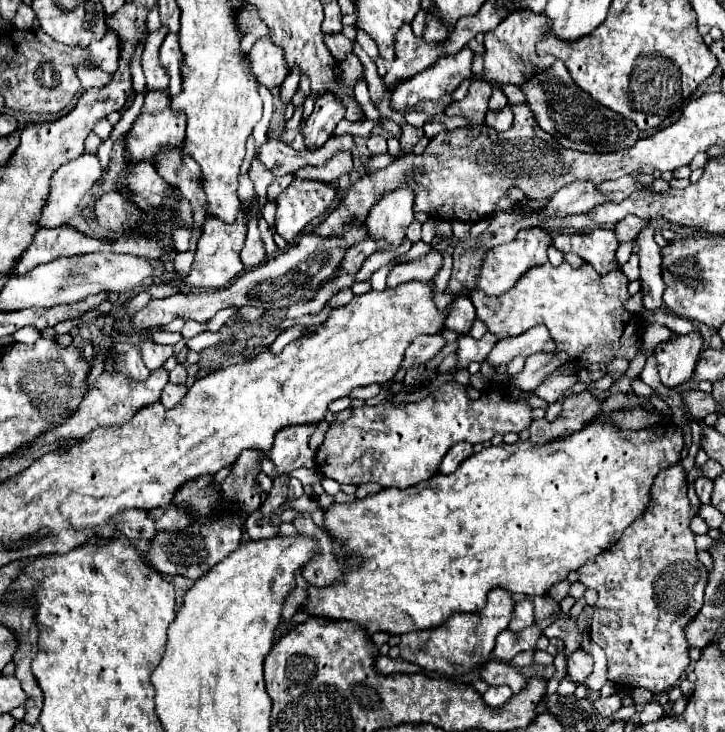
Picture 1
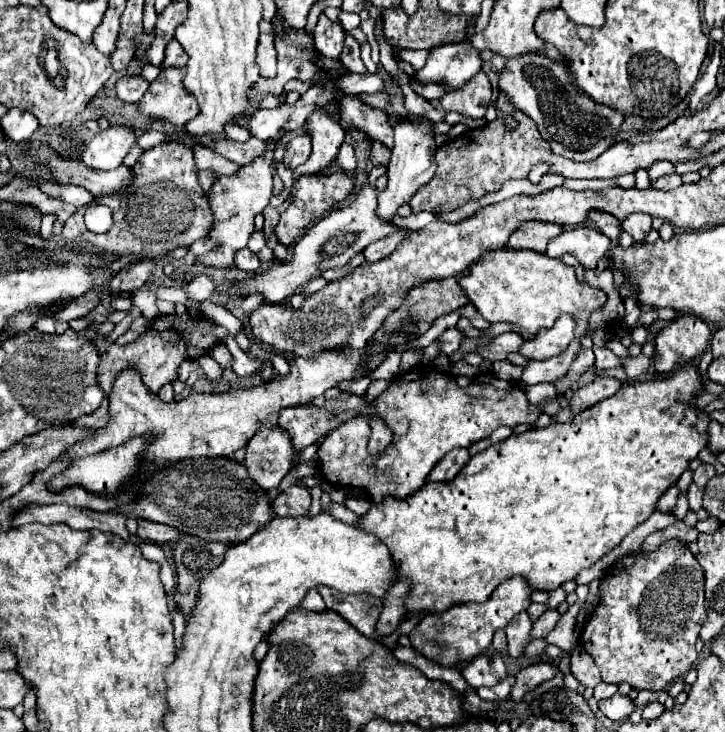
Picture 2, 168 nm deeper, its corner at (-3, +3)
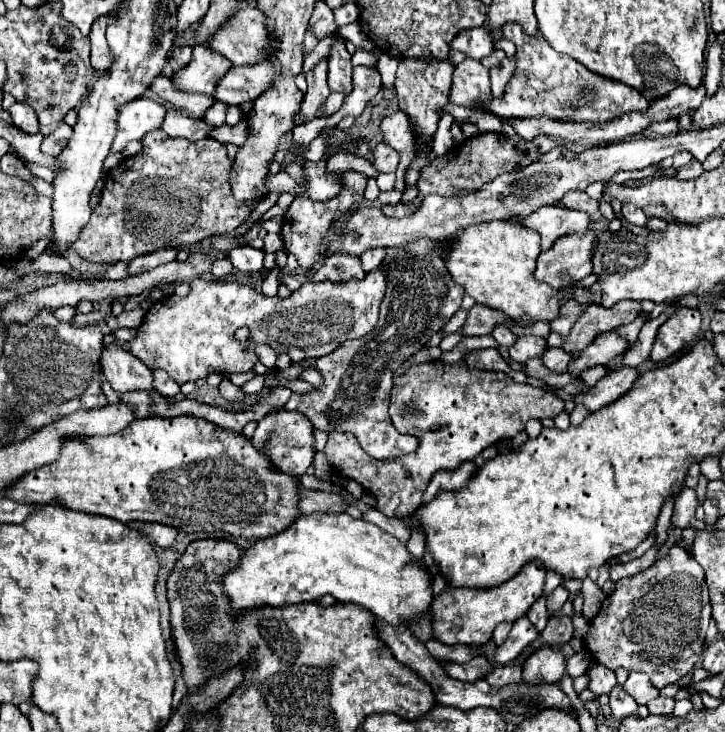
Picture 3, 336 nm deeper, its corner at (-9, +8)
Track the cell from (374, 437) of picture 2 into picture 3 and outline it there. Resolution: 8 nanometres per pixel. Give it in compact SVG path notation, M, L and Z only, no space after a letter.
M420 237L400 247L386 249L380 267L384 269L388 287L380 305L378 325L370 333L360 339L344 341L326 357L304 359L276 373L278 379L294 381L300 379L302 371L316 369L322 375L322 387L304 395L292 393L284 409L308 415L320 431L350 431L374 459L402 457L418 447L416 437L402 435L390 425L388 403L392 375L410 355L426 347L428 339L440 331L462 305L462 289L452 281L446 265L442 261L436 265L436 255L430 251L420 253L420 247L430 247L430 241L432 239Z

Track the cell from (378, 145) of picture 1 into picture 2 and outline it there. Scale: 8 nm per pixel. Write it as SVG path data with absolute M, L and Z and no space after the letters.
M372 142L372 150L370 150L370 158L372 162L378 166L378 164L388 164L388 154L390 154L390 148L386 148L384 144L380 142Z

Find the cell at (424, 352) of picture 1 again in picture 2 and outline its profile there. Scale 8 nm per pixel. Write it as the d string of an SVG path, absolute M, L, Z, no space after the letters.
M457 327L446 329L438 338L440 352L450 356L460 348L460 342L462 342L463 337L464 334Z

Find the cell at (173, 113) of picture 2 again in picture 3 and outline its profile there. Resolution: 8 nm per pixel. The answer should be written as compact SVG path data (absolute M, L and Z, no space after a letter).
M196 45L192 51L190 65L174 73L172 81L182 91L198 91L212 95L216 81L222 79L230 67L232 67L230 59L222 57L220 53L214 53L204 45Z

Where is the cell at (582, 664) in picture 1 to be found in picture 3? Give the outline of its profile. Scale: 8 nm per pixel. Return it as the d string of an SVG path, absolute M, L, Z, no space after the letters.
M592 665L592 667L588 669L588 675L590 675L590 685L588 685L588 689L590 689L596 697L608 695L608 693L614 689L614 685L616 685L616 675L614 675L614 671L610 671L610 669L602 667L602 665Z

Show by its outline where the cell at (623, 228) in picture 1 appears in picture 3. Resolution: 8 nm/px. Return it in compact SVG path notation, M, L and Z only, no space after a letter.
M584 191L566 193L566 197L562 197L560 205L566 207L566 209L576 209L576 211L590 213L590 219L592 219L592 221L598 221L598 219L602 217L602 215L600 215L600 209L598 209L598 201L596 201L596 199L590 199Z

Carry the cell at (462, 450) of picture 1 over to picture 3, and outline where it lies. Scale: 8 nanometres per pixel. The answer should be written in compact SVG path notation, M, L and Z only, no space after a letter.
M468 461L454 471L438 471L432 477L432 481L428 483L428 487L422 495L422 499L424 499L422 505L430 503L438 491L458 491L458 489L462 489L476 471L478 471L478 467L476 467L474 461Z

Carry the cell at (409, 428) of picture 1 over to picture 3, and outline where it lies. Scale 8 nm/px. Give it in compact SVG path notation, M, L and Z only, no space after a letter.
M462 359L458 363L444 363L442 360L430 361L424 365L414 365L406 373L402 373L394 379L394 387L392 387L392 395L390 395L390 421L400 433L414 435L414 437L418 437L420 443L414 453L392 461L394 463L392 473L384 473L382 465L386 465L386 463L374 461L370 455L366 455L352 433L332 431L328 435L324 453L328 457L328 463L340 475L358 481L365 491L376 498L378 511L382 511L386 517L408 517L408 515L414 515L414 511L422 505L422 493L436 471L458 469L462 463L472 461L476 455L480 455L486 447L496 445L502 439L512 439L516 433L520 433L524 429L528 419L544 419L544 417L554 419L562 411L564 411L562 399L558 399L550 391L536 389L528 383L514 383L506 373L474 369L466 363L466 359Z

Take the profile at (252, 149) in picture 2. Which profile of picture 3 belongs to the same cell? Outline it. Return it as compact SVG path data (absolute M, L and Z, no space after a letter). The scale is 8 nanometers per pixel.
M168 109L162 129L170 137L184 137L188 141L200 141L210 135L212 127L206 125L202 119L188 117L186 113L182 113L178 109Z

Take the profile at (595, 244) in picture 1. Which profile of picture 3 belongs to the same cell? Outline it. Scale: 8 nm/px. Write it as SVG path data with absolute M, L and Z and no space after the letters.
M588 231L586 237L562 237L550 251L542 251L536 261L536 281L554 289L564 289L590 275L590 245L594 245L596 235L598 231Z

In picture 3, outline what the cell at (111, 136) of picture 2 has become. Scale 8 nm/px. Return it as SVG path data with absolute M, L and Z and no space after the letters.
M140 97L118 107L118 135L112 143L112 153L120 153L130 141L144 137L148 131L160 129L164 121L164 105L152 97Z

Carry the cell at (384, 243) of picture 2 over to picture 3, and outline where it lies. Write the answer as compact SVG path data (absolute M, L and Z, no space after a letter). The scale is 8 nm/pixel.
M366 249L358 259L362 261L362 269L366 273L370 273L372 269L376 269L382 263L382 253L386 253L384 249Z

